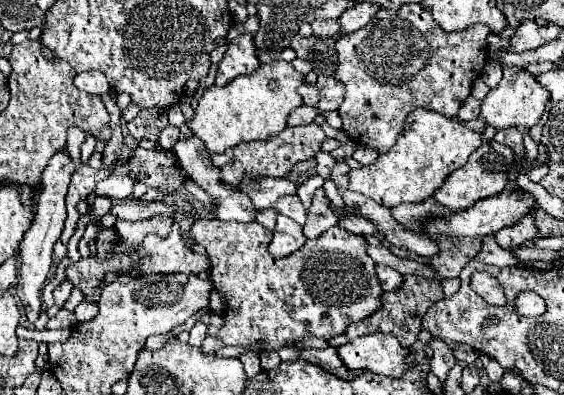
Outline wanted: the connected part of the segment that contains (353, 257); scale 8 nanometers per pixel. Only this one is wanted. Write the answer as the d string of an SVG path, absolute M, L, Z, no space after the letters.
M197 220L191 228L197 244L201 244L211 258L211 280L215 290L225 300L225 324L217 338L225 346L247 346L259 352L277 352L283 346L295 346L303 338L333 338L343 334L353 322L359 322L381 308L383 288L375 272L375 262L367 254L365 236L353 234L345 228L333 226L317 240L307 240L303 248L287 258L275 260L269 254L271 232L259 222L237 224L221 220Z

